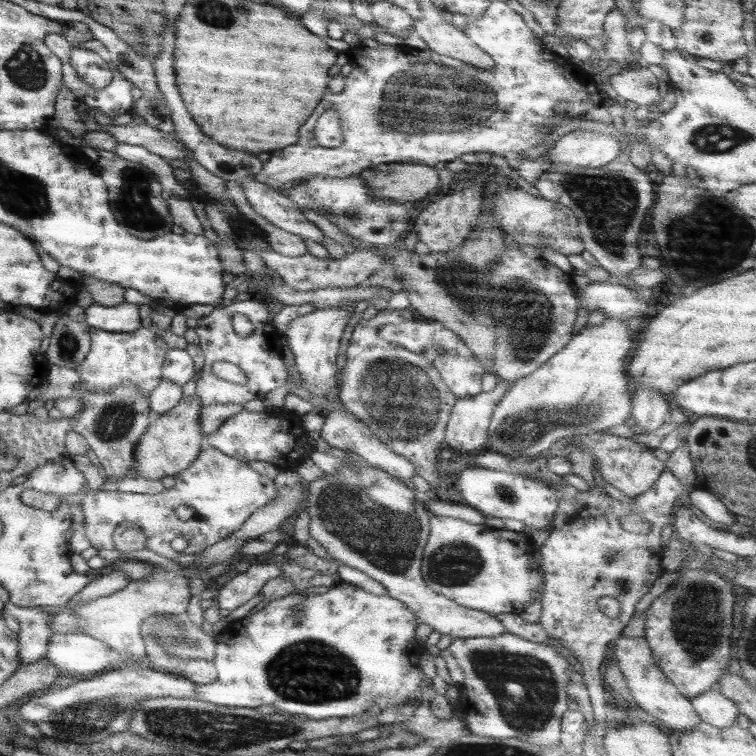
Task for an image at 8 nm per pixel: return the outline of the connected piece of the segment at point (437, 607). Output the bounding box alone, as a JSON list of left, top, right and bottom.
[304,463,507,639]

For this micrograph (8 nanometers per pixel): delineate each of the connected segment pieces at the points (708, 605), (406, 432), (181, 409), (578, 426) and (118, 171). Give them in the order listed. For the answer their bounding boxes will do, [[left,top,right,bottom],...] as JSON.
[[643,569,733,699],[335,308,456,488],[132,396,205,480],[486,319,636,459],[94,151,172,239]]

